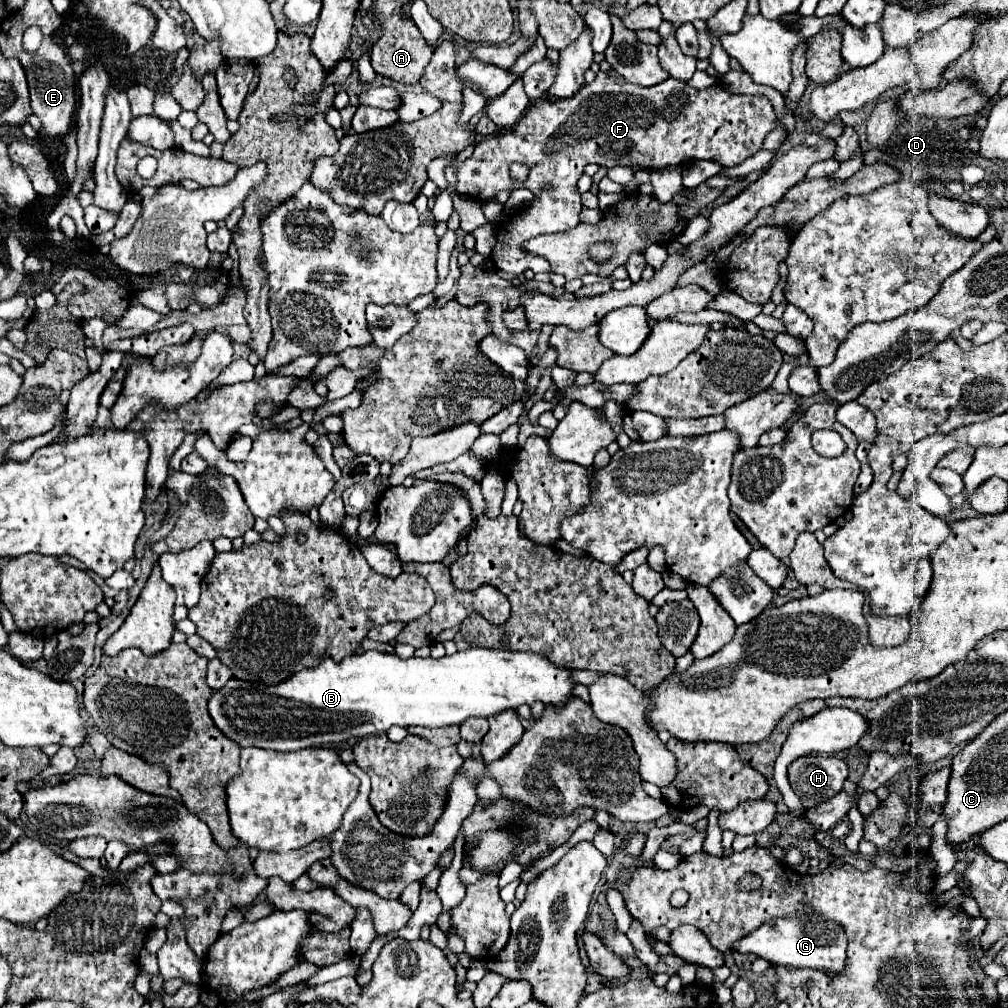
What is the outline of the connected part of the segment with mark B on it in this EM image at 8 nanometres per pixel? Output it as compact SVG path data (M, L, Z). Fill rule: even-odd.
M472 647L468 651L458 651L452 657L444 655L440 659L432 659L432 657L426 657L426 659L418 659L418 657L400 659L398 655L386 655L386 653L378 653L378 651L366 651L362 655L350 655L350 657L342 659L340 665L334 663L330 657L326 657L326 659L322 659L322 663L318 667L314 667L314 669L302 669L300 673L292 675L290 679L286 679L286 681L282 681L278 685L272 685L272 687L266 687L266 685L260 685L260 683L248 683L248 681L240 681L240 679L230 679L224 689L212 693L212 699L208 703L208 711L210 711L210 717L214 719L216 727L228 739L236 741L240 747L260 747L260 749L270 749L270 751L298 751L298 749L306 749L306 747L320 747L320 745L344 741L344 739L350 739L350 737L366 737L366 735L384 733L392 725L400 725L400 727L410 727L410 725L442 727L442 725L454 725L454 723L460 725L460 723L464 723L470 717L486 717L488 719L488 717L498 715L498 713L508 711L508 709L516 711L520 705L532 707L532 703L536 703L536 701L544 703L546 707L560 709L560 707L564 707L572 699L574 685L576 685L576 681L572 679L572 671L570 669L554 665L546 657L530 653L530 651L508 651L508 649L480 649L480 647Z

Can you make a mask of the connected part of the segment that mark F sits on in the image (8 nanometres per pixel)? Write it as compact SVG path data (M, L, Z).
M600 71L596 79L588 85L582 85L582 89L574 93L574 97L538 99L530 105L528 113L520 119L516 127L496 131L488 137L480 137L474 147L474 153L456 167L456 191L468 199L494 199L494 195L502 189L520 187L520 183L510 177L510 163L524 163L528 167L528 179L522 183L522 187L534 193L534 201L524 211L514 213L514 217L506 221L504 229L497 230L496 247L490 259L494 261L496 269L512 275L522 275L526 269L532 269L534 273L550 273L550 263L546 259L532 257L530 253L522 251L522 243L536 235L574 229L580 223L578 213L582 209L582 201L576 181L584 173L584 167L588 163L598 163L604 167L628 165L644 169L662 169L670 165L684 165L688 161L714 159L724 167L734 167L744 159L752 157L758 149L762 149L762 137L766 137L770 129L774 129L774 123L776 115L772 103L764 95L734 95L722 85L694 89L688 83L672 77L652 87L638 87L622 81L612 71Z

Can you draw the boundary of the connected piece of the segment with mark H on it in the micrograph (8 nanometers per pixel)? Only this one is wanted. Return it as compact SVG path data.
M798 757L788 767L788 781L806 809L840 793L846 777L848 767L836 757Z

